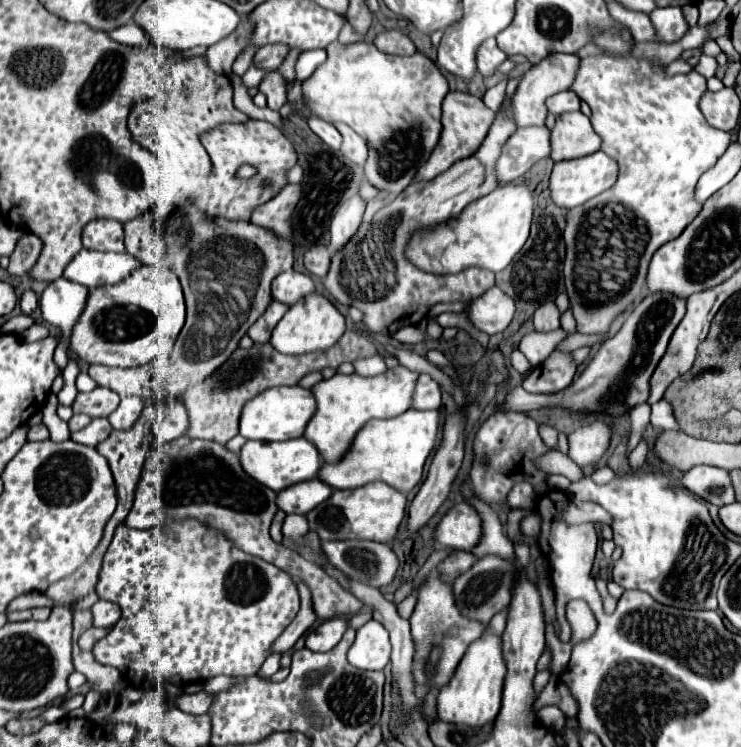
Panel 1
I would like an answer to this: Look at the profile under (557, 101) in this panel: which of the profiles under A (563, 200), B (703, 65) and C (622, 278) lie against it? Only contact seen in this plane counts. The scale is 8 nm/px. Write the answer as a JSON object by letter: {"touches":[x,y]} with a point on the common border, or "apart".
{"A":"apart","B":"apart","C":{"touches":[576,94]}}

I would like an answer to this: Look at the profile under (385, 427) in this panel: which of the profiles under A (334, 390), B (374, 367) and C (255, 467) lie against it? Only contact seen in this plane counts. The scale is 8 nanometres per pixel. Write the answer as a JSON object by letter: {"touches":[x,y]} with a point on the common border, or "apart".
{"A":{"touches":[358,432]},"B":"apart","C":{"touches":[318,469]}}

